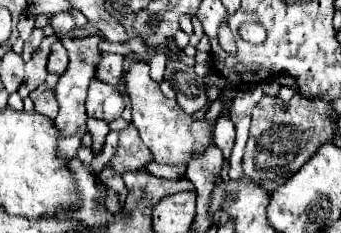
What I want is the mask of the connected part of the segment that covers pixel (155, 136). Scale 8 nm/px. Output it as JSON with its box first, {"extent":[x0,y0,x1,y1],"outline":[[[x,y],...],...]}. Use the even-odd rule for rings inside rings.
{"extent":[124,62,232,166],"outline":[[[148,62],[130,64],[130,68],[124,72],[124,86],[126,86],[126,94],[132,100],[132,122],[138,128],[144,144],[152,150],[154,162],[170,164],[170,166],[182,166],[182,164],[186,166],[194,158],[194,156],[190,156],[190,150],[198,150],[198,154],[202,154],[202,150],[212,146],[212,128],[208,126],[208,120],[212,120],[220,114],[222,100],[224,102],[232,100],[232,92],[230,90],[224,92],[218,100],[212,102],[212,108],[208,110],[206,118],[196,122],[174,100],[168,100],[162,94],[160,84],[150,78]]]}

